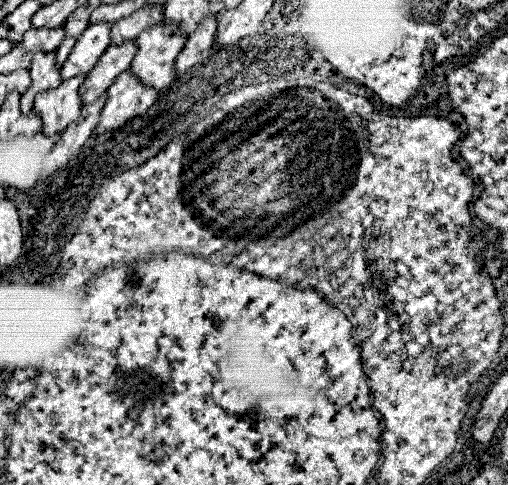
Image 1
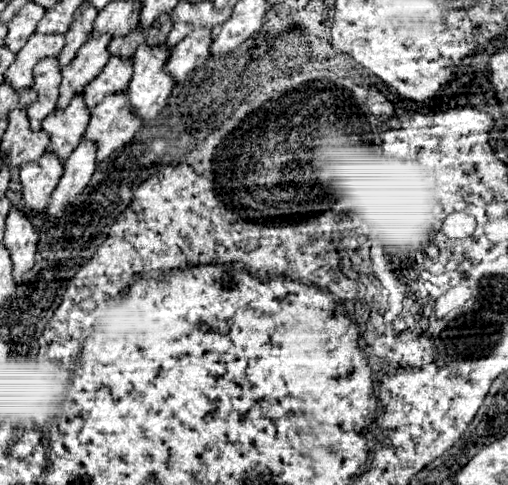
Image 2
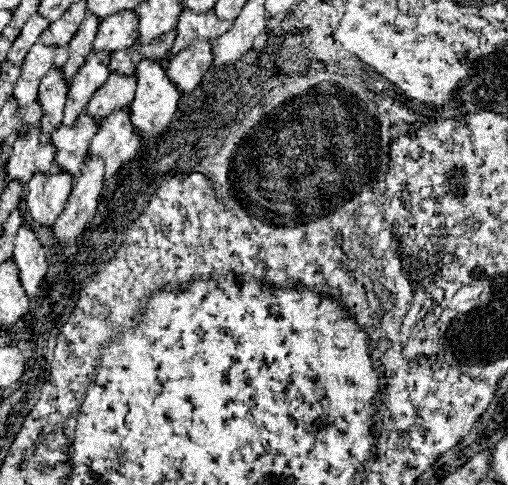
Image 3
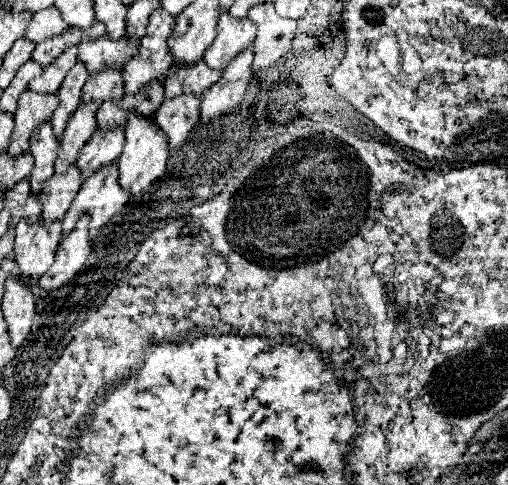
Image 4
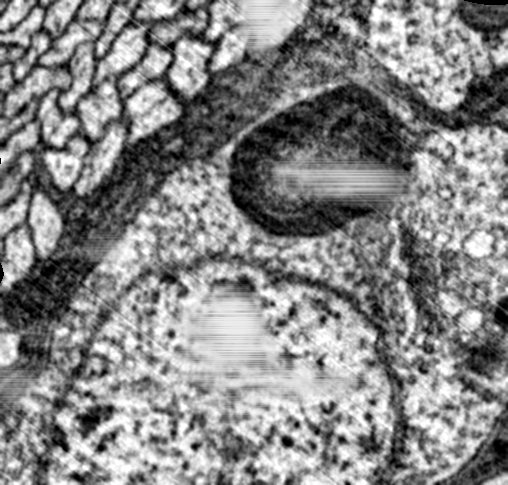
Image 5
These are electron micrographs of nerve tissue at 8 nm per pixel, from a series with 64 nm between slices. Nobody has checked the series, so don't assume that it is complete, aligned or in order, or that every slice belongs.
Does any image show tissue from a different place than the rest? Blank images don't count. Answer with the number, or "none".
none

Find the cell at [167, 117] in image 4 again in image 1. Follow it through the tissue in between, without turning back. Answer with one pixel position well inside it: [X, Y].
[197, 46]

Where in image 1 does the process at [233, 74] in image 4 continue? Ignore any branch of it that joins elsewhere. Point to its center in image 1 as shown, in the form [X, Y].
[243, 21]

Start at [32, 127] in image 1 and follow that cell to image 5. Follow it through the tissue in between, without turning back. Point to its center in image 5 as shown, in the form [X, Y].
[56, 130]

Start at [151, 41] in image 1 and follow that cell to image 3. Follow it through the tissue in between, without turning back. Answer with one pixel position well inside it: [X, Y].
[156, 102]

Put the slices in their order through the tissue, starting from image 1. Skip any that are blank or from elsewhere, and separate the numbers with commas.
1, 5, 2, 3, 4

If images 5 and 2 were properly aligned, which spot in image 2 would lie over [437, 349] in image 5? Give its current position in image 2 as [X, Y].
[422, 331]

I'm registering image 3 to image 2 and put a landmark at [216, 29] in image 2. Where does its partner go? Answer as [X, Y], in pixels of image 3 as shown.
[224, 31]

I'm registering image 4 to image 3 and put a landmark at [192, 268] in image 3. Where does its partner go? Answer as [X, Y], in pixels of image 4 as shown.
[180, 311]

